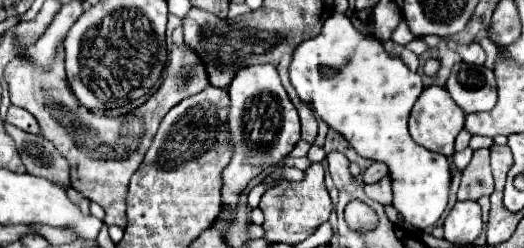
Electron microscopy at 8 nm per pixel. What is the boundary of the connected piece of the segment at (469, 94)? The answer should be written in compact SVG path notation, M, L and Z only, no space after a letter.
M458 62L446 82L452 100L466 112L486 112L496 106L496 80L490 68Z

